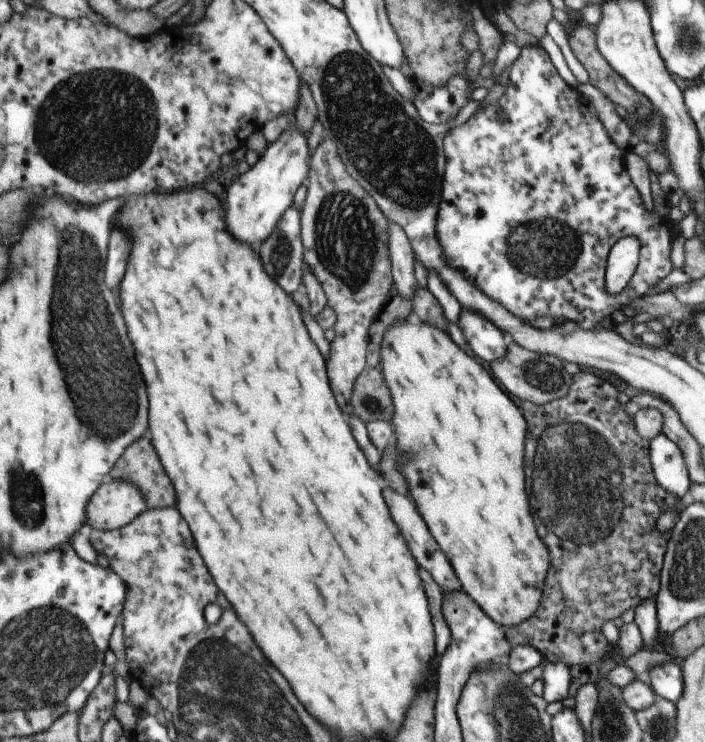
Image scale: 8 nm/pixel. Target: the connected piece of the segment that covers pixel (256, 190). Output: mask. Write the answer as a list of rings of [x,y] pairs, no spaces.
[[[295,123],[289,125],[267,146],[256,163],[249,170],[244,170],[229,186],[229,192],[225,196],[225,212],[229,212],[229,232],[233,232],[237,240],[253,246],[257,242],[263,242],[291,204],[295,190],[299,188],[303,178],[308,178],[310,172],[311,153],[307,147],[307,135]]]

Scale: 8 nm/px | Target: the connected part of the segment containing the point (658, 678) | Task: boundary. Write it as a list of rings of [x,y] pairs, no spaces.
[[[665,661],[649,668],[644,679],[653,688],[656,696],[669,702],[677,702],[683,692],[681,669],[672,661]]]

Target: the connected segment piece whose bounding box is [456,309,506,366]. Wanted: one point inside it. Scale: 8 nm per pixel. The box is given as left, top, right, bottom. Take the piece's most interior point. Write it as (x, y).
(485, 340)

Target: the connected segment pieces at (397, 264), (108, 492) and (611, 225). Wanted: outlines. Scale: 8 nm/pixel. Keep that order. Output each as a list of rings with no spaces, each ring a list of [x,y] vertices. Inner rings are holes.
[[[395,223],[389,225],[388,255],[392,259],[393,284],[397,294],[412,300],[416,287],[413,277],[414,252],[404,230]]]
[[[108,479],[88,504],[88,524],[100,531],[119,530],[148,509],[140,489],[125,481]]]
[[[539,46],[520,48],[520,53],[509,67],[508,83],[505,92],[496,101],[478,108],[468,119],[460,125],[451,127],[445,134],[443,140],[444,149],[444,188],[443,195],[439,204],[439,210],[436,212],[436,237],[440,243],[440,249],[444,255],[444,262],[451,269],[457,269],[458,272],[465,276],[471,284],[476,285],[485,296],[495,300],[501,306],[508,309],[513,316],[522,320],[528,325],[531,324],[553,324],[559,325],[566,320],[575,322],[579,329],[584,331],[595,331],[601,328],[601,319],[609,316],[615,310],[621,310],[631,301],[643,297],[647,290],[657,284],[663,276],[671,272],[671,262],[669,262],[669,244],[671,244],[671,234],[669,230],[635,230],[641,228],[649,214],[657,218],[657,213],[647,212],[641,204],[641,198],[627,178],[621,158],[617,156],[615,145],[609,140],[603,126],[596,117],[596,112],[589,110],[587,99],[583,98],[579,92],[571,90],[555,72],[551,66],[549,58],[545,51]],[[503,110],[507,114],[505,122],[497,120],[497,111]],[[625,237],[635,237],[640,244],[638,252],[638,263],[634,270],[633,276],[629,278],[627,286],[619,294],[610,295],[605,290],[604,272],[606,271],[606,258],[609,249],[619,239]]]

